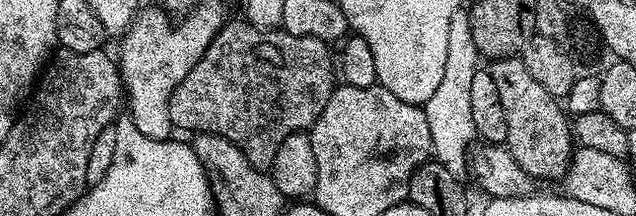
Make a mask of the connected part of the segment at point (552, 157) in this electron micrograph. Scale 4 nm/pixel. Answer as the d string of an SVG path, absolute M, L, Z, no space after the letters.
M507 56L491 61L490 71L498 85L502 106L506 110L506 147L514 162L518 162L518 166L522 166L522 170L526 170L526 174L531 176L533 181L559 181L568 171L568 165L574 155L572 125L561 101L551 96L530 75L530 70L526 70L519 56Z

